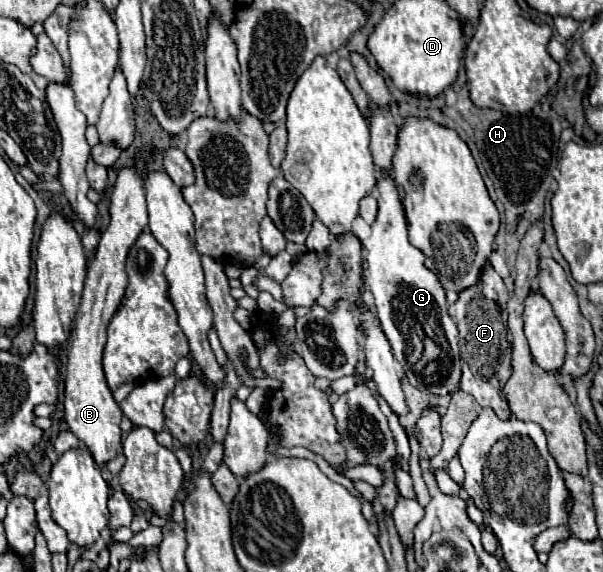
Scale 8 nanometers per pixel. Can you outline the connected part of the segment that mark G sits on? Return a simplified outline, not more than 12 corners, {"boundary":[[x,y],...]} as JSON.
{"boundary":[[386,173],[366,247],[374,307],[410,383],[452,393],[446,291]]}

